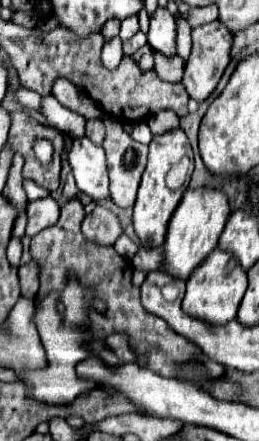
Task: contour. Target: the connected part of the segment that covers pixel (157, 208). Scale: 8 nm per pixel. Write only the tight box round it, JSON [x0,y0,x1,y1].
[134,128,192,248]

